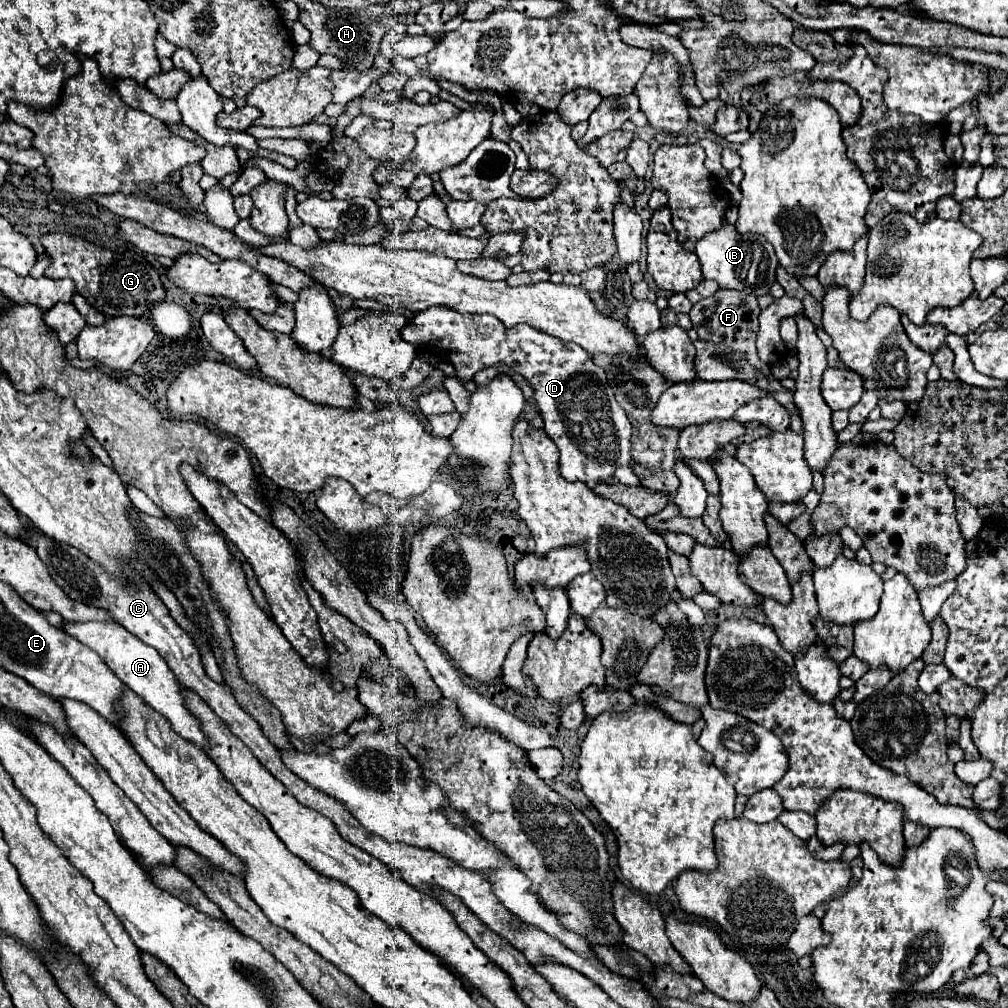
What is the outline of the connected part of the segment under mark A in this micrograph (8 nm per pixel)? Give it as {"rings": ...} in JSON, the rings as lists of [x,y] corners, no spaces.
{"rings":[[[66,622],[64,632],[76,638],[78,642],[82,642],[84,646],[92,648],[130,690],[134,690],[156,712],[164,714],[180,736],[184,736],[186,740],[194,742],[200,748],[206,748],[206,736],[200,730],[200,722],[184,706],[184,698],[180,694],[182,684],[168,670],[166,662],[152,646],[142,644],[142,640],[138,640],[118,622]]]}

